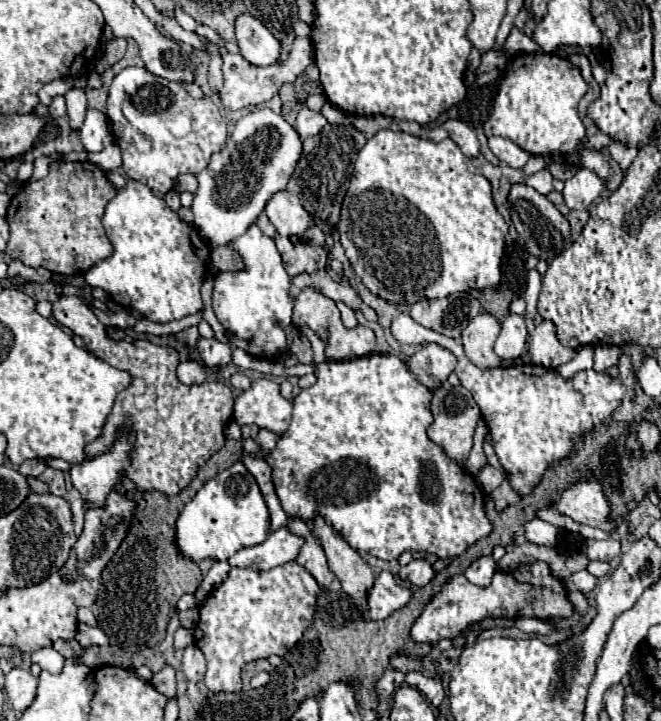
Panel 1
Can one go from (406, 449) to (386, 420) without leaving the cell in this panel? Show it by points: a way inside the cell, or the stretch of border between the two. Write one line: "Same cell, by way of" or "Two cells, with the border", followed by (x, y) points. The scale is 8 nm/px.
Same cell, by way of (397, 434)

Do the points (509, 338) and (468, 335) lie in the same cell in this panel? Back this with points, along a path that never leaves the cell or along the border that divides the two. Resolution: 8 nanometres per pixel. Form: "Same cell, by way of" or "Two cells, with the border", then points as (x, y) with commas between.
Two cells, with the border (501, 321), (501, 332), (498, 338), (496, 338), (493, 347), (494, 352), (505, 361), (518, 360)

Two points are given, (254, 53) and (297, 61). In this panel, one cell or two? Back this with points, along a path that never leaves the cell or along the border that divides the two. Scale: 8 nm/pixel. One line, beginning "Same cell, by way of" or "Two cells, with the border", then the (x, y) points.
Two cells, with the border (239, 53), (242, 54), (242, 56), (248, 62), (250, 62), (250, 64), (254, 64), (254, 66), (270, 66), (270, 64), (275, 64), (279, 61)

